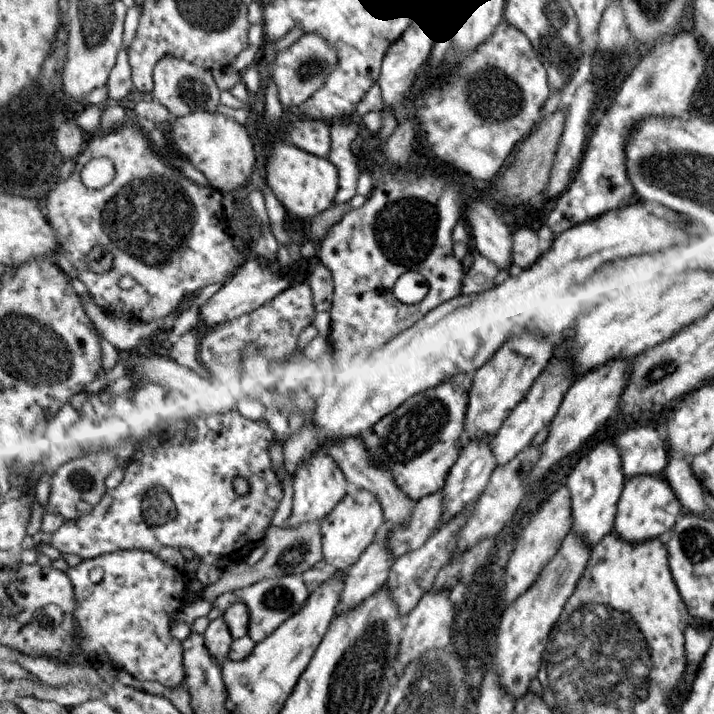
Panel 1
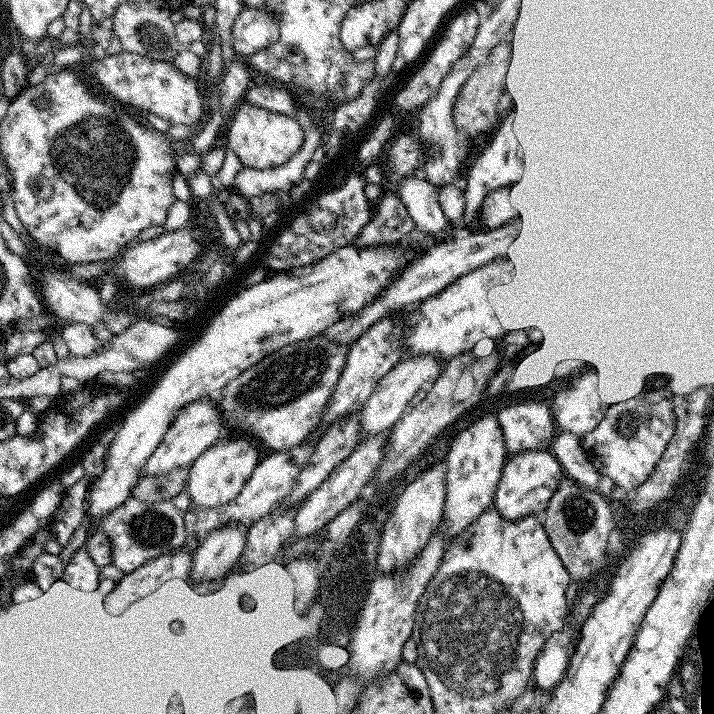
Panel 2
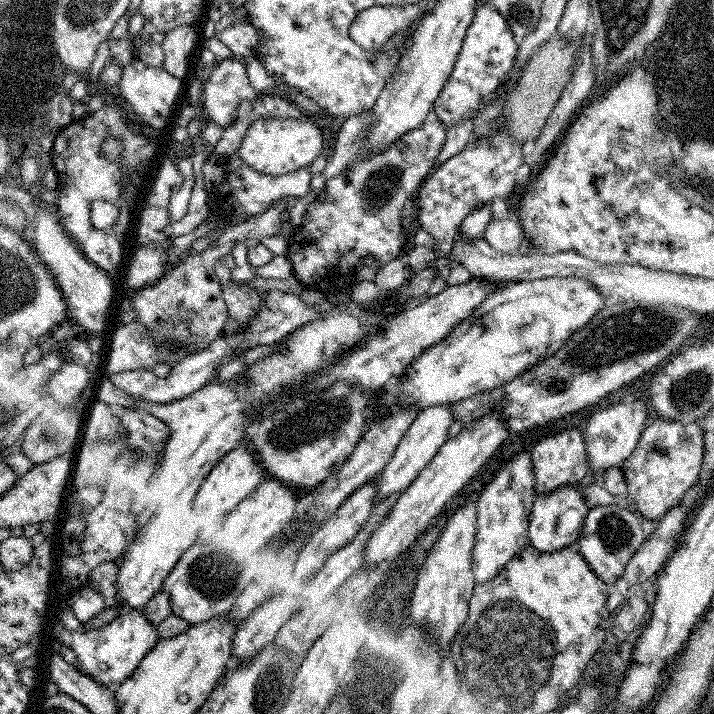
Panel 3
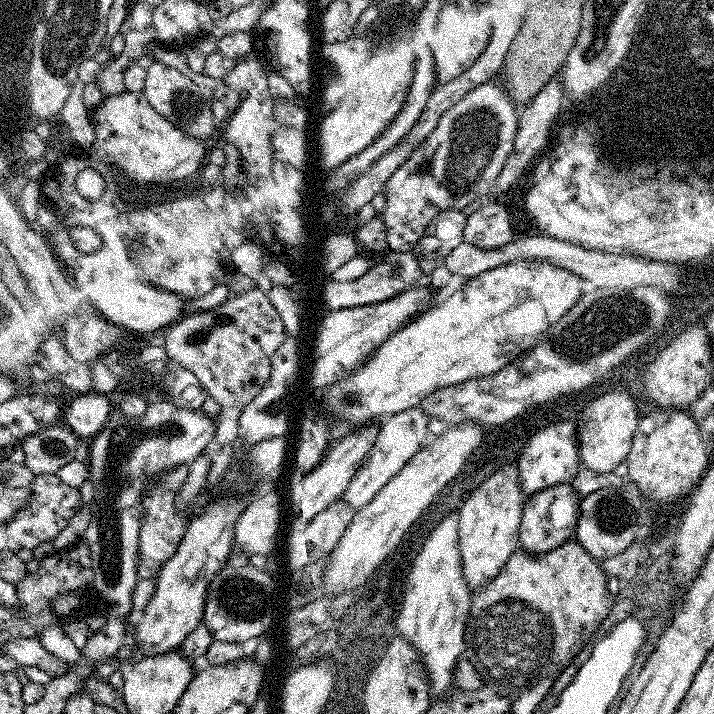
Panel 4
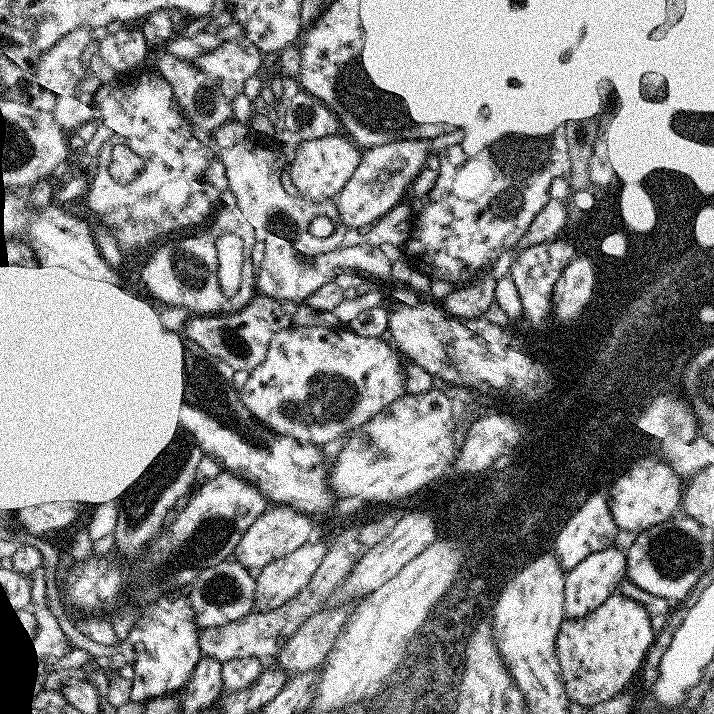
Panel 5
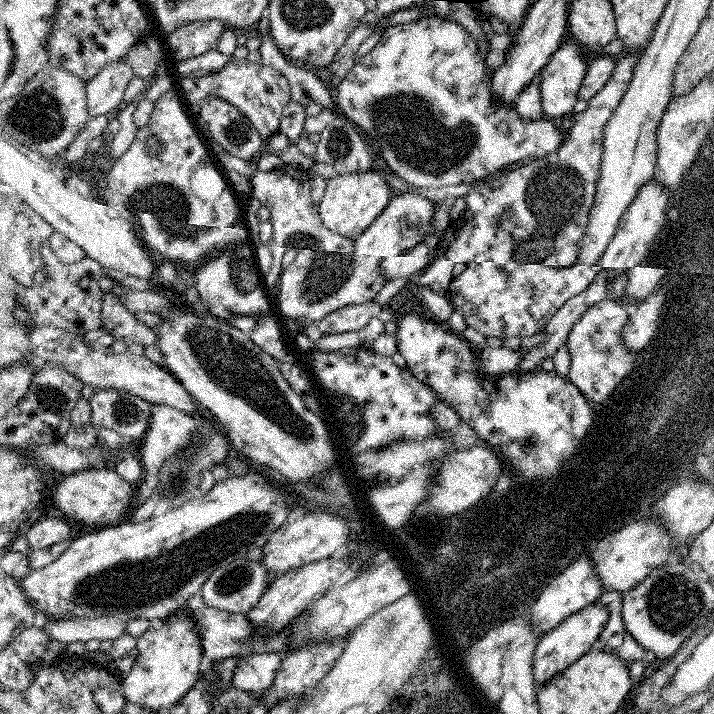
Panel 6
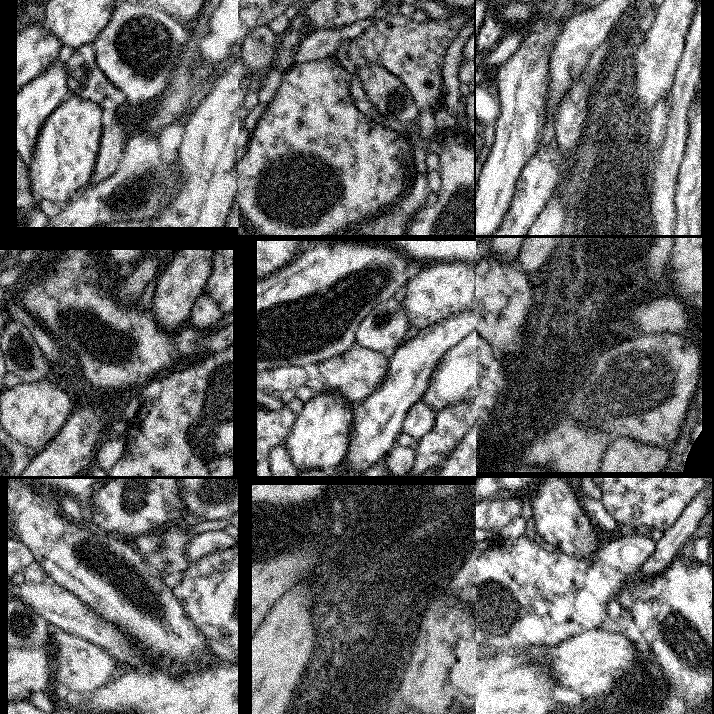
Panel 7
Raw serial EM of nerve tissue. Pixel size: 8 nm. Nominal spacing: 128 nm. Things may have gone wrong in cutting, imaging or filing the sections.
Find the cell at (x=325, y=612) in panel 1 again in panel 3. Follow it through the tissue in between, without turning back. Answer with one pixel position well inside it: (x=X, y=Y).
(x=185, y=668)

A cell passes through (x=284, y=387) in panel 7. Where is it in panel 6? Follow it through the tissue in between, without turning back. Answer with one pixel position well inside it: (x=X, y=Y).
(x=108, y=629)

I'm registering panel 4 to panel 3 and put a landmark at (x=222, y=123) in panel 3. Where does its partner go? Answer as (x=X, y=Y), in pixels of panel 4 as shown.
(x=255, y=159)

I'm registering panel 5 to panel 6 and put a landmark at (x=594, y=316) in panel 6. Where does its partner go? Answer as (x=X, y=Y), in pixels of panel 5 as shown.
(x=538, y=266)

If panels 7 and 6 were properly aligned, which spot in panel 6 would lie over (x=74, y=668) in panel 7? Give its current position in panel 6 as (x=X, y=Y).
(x=175, y=449)

